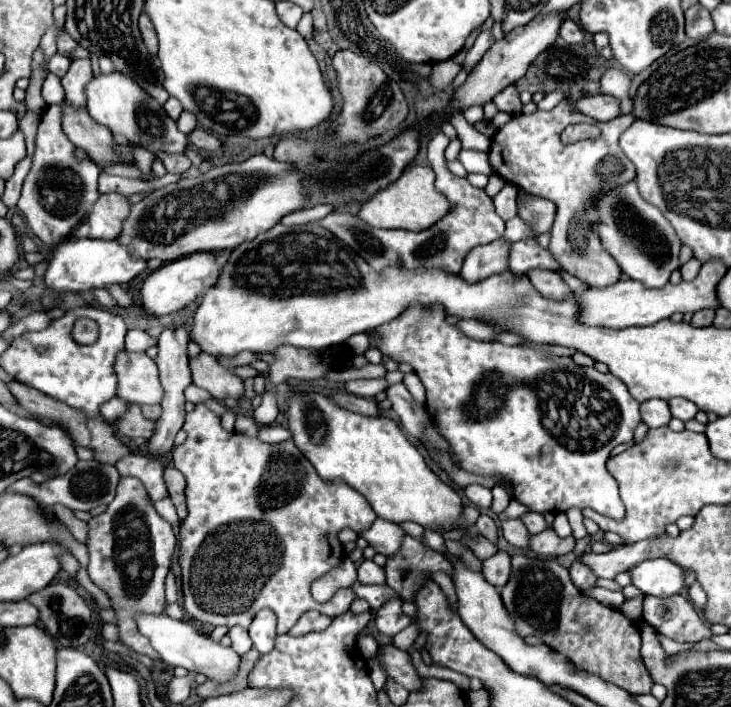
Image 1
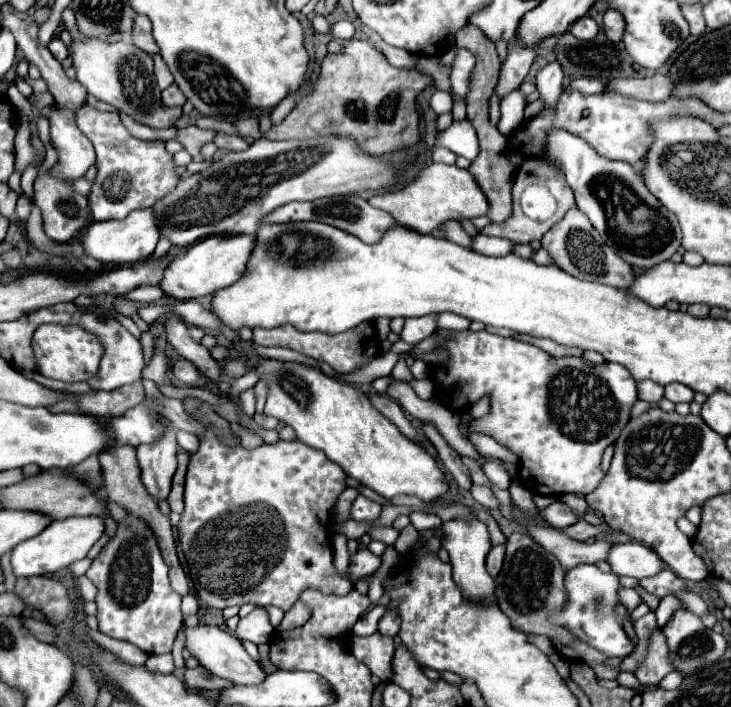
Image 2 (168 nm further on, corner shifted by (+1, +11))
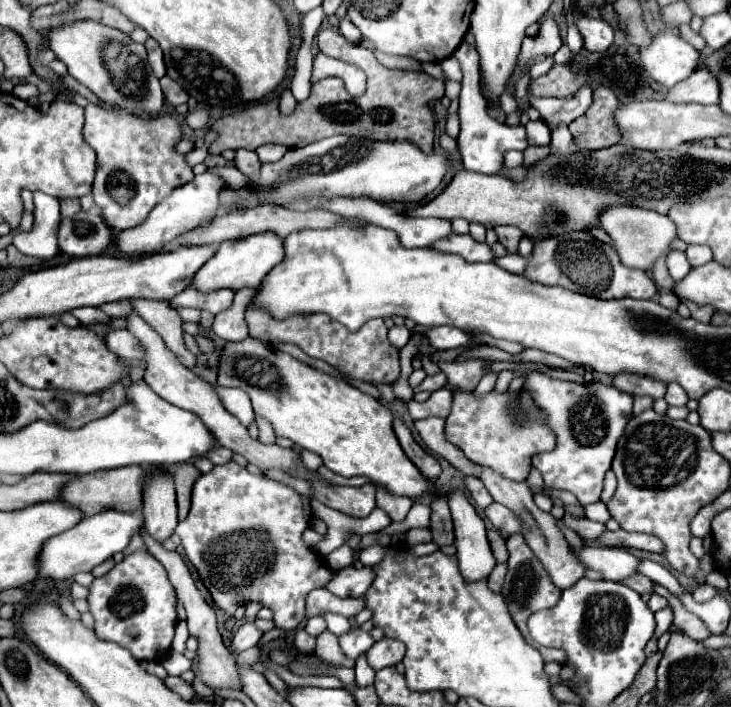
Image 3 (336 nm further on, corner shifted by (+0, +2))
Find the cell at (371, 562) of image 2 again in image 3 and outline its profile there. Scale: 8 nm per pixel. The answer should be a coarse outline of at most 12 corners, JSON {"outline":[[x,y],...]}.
{"outline":[[371,567],[335,571],[325,587],[337,597],[361,597]]}

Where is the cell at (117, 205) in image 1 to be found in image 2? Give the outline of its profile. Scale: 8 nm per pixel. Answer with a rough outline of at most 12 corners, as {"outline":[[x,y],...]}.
{"outline":[[116,110],[76,112],[96,148],[90,212],[122,220],[174,190],[164,142],[128,134]]}

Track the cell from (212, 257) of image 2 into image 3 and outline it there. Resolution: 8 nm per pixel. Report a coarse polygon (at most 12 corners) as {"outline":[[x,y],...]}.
{"outline":[[259,233],[221,243],[197,271],[207,293],[261,285],[283,261],[283,239]]}

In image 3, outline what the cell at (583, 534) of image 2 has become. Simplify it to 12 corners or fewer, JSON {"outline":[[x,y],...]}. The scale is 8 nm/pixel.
{"outline":[[605,531],[601,545],[665,553],[661,539],[645,533]]}

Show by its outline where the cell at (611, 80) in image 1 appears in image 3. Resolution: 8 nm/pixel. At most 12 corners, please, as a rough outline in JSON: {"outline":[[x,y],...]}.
{"outline":[[591,89],[565,99],[537,99],[541,119],[569,125],[591,105]]}

